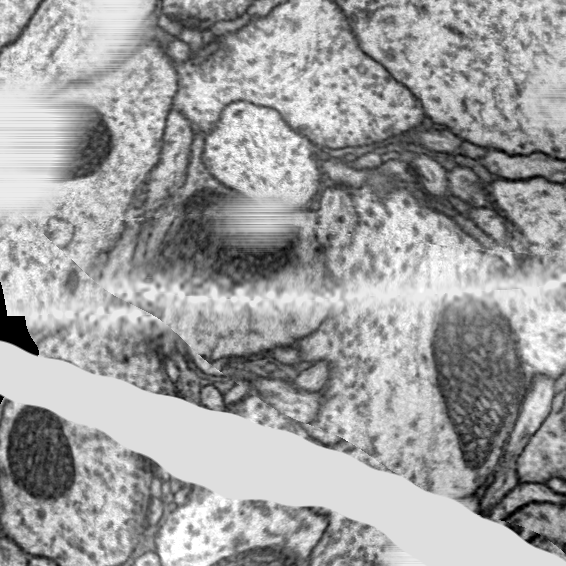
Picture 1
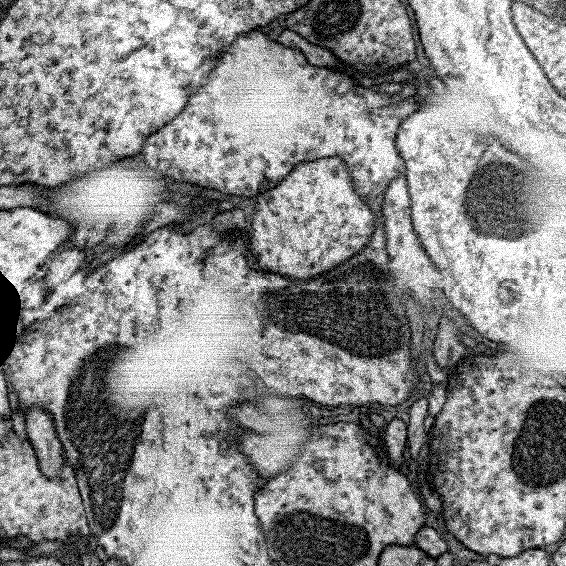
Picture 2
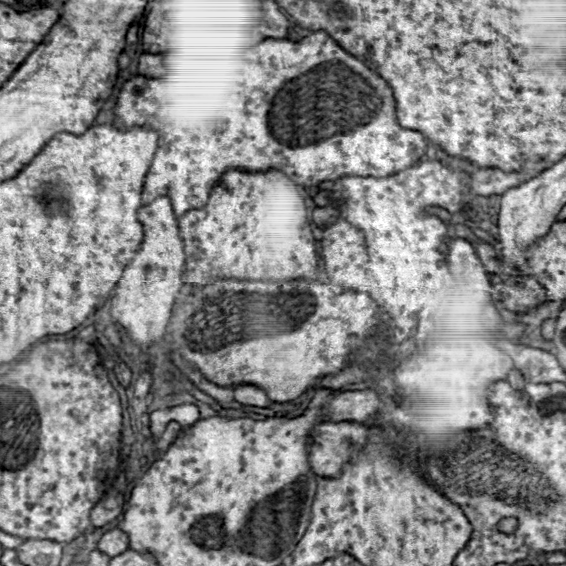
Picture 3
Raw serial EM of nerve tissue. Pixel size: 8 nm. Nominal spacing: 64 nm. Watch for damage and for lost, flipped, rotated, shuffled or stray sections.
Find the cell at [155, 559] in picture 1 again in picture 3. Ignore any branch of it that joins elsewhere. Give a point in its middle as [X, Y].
[117, 540]

